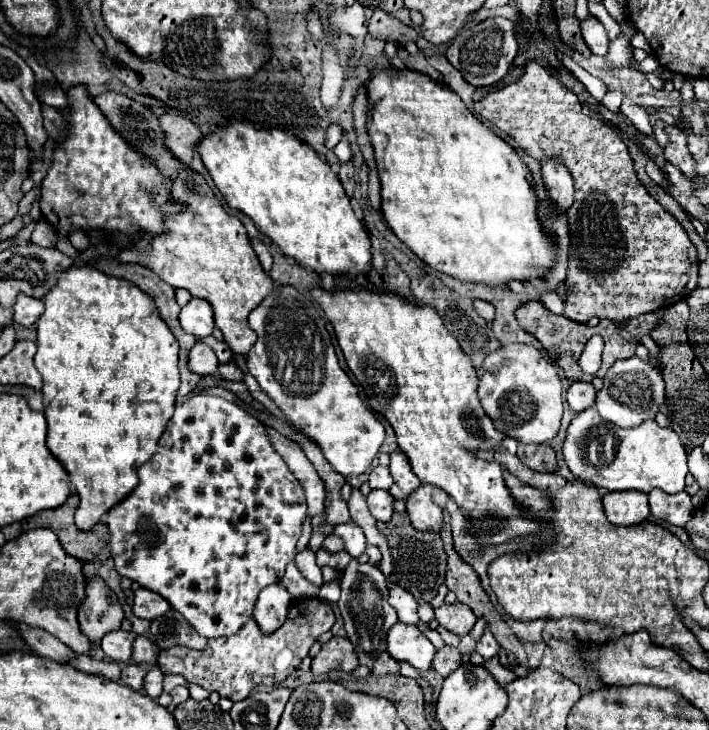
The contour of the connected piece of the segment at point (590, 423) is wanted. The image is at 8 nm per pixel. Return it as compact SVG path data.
M594 407L572 419L562 455L578 479L608 491L634 489L650 493L658 487L666 493L680 493L684 491L684 479L688 475L688 453L672 427L660 427L656 421L646 421L632 429L614 427L614 423L606 423Z

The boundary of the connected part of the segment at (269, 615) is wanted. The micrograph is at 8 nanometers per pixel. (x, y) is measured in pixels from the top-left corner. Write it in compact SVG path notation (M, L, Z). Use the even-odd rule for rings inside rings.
M274 583L264 587L256 599L254 619L262 631L276 631L288 613L290 593L284 589L282 583Z

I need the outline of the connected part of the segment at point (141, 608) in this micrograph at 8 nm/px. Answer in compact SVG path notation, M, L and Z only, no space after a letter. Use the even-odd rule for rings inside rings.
M136 589L134 591L134 605L132 611L136 617L142 619L158 619L162 617L166 611L170 611L170 603L166 603L162 597L158 597L158 593L152 593L148 589Z

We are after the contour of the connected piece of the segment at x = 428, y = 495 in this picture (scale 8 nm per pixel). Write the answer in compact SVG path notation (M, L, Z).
M420 485L406 499L406 513L420 531L440 531L442 527L442 509L434 503L430 485Z

